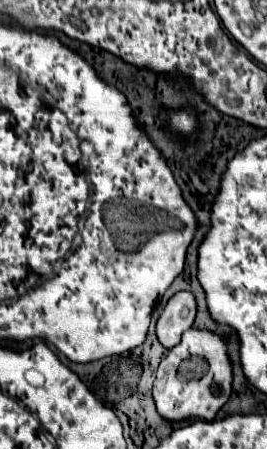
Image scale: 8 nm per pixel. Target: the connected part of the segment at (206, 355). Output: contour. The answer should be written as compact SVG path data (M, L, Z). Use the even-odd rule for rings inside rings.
M206 330L184 332L178 346L174 346L158 366L154 380L154 404L158 414L168 422L182 422L186 418L214 420L216 412L226 404L232 392L232 366L226 354L226 342Z

